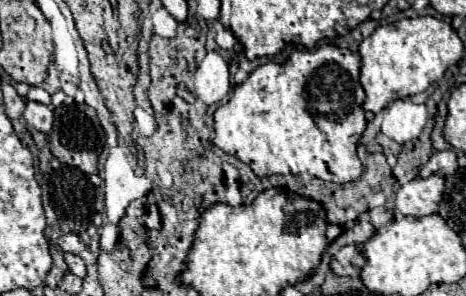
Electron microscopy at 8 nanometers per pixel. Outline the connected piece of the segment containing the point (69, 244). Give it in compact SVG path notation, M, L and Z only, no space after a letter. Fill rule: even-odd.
M73 233L63 235L63 237L59 239L59 245L61 245L61 249L63 249L63 251L73 253L73 255L79 255L79 253L85 249L83 241L79 239L79 235L73 235Z

